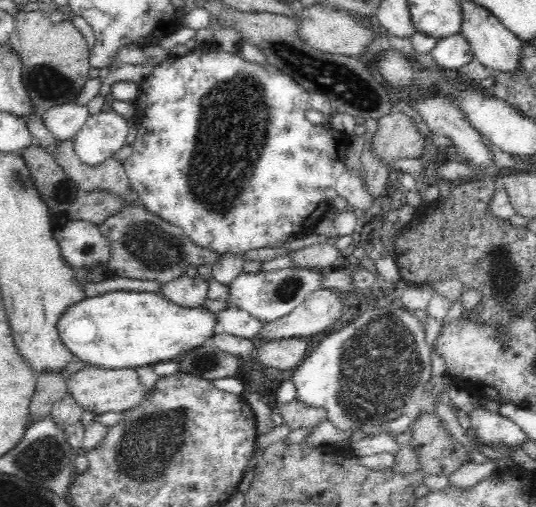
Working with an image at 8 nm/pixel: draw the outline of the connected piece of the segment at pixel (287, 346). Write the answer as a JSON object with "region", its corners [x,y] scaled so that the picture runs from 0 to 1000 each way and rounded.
{"region":[[[543,667],[493,675],[476,698],[491,724],[528,732],[556,722],[576,690],[565,669]]]}

